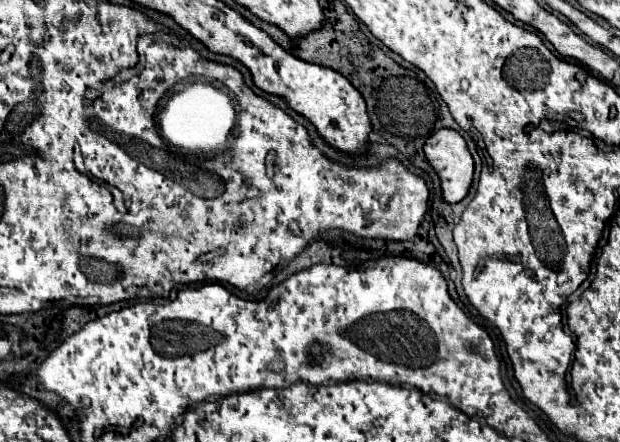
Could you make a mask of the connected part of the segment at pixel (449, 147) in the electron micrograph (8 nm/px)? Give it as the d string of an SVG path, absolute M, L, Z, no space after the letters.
M449 128L437 130L427 138L423 152L439 176L443 200L447 204L461 202L473 180L473 158L461 134Z

